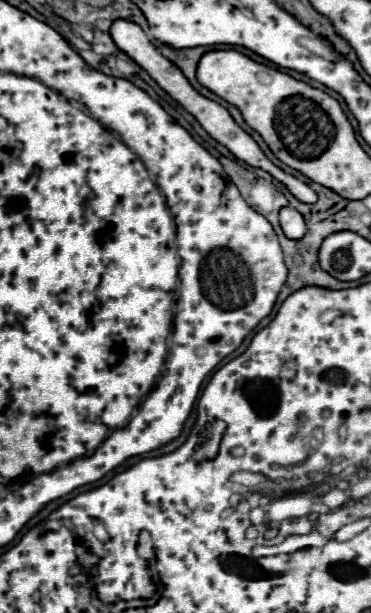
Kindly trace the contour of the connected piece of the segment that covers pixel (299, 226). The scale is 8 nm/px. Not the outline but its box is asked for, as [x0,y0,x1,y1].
[280,207,306,239]

